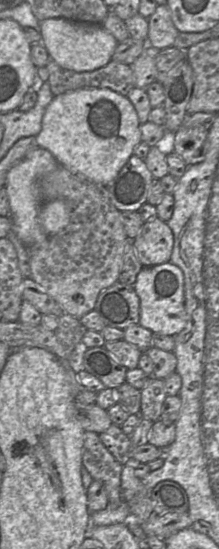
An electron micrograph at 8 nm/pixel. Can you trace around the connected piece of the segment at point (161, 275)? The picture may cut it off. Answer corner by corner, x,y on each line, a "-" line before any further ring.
171,262
143,267
133,285
140,300
139,325
153,334
176,336
186,325
184,275

